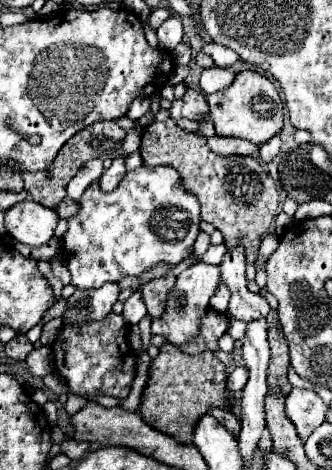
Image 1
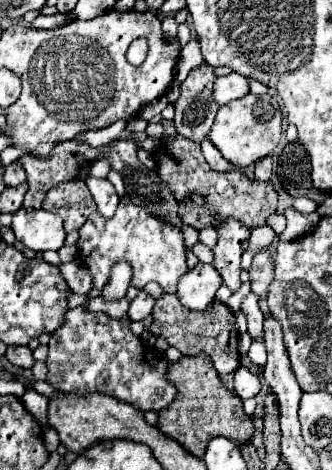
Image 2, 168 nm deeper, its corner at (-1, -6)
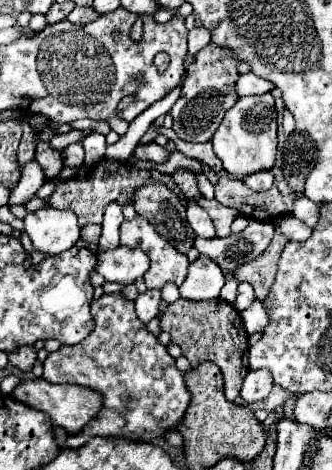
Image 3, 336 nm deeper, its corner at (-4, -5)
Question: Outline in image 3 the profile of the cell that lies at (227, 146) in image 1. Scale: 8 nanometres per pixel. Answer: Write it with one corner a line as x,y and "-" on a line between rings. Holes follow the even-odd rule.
164,129
164,135
166,135
170,141
176,143
176,149
178,149
182,155
186,155
186,157
190,157
190,159
196,159
196,161
200,161
200,163
204,163
204,165
208,165
214,173
220,173
220,171
222,171
222,163
220,163
220,159
214,157
214,151
212,151
212,143
210,143
210,141
204,143
204,145
184,143
182,139
178,139
178,135
174,133
174,129

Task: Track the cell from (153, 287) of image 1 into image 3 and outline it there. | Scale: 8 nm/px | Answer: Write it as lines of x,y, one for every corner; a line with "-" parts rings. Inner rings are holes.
180,299
164,311
160,317
162,331
170,333
172,343
176,343
182,349
182,355
192,363
192,367
198,367
204,361
212,361
220,367
224,381
226,381
226,399
234,401
240,395
242,381
246,377
248,369
248,333
244,329
240,313
222,299
212,301
188,301

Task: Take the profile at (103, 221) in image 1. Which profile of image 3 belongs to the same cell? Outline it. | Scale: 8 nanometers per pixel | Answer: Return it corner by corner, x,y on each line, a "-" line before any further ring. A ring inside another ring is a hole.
140,215
132,221
124,221
120,227
122,245
126,247
142,247
150,255
150,269
144,275
148,289
162,289
166,283
182,285
186,279
188,259
178,253
164,237
156,233
156,229

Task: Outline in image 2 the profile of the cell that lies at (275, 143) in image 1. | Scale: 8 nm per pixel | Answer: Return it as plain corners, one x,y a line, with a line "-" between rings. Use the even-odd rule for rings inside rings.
265,156
255,164
255,180
269,180
271,178
271,158

